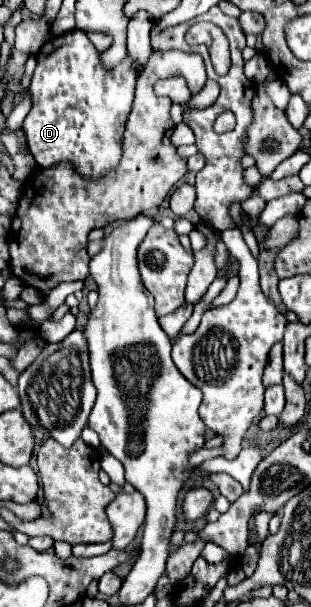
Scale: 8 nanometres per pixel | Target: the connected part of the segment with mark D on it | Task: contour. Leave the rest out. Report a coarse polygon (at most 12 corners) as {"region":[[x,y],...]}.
{"region":[[81,30],[37,54],[23,124],[41,168],[117,168],[135,80]]}

